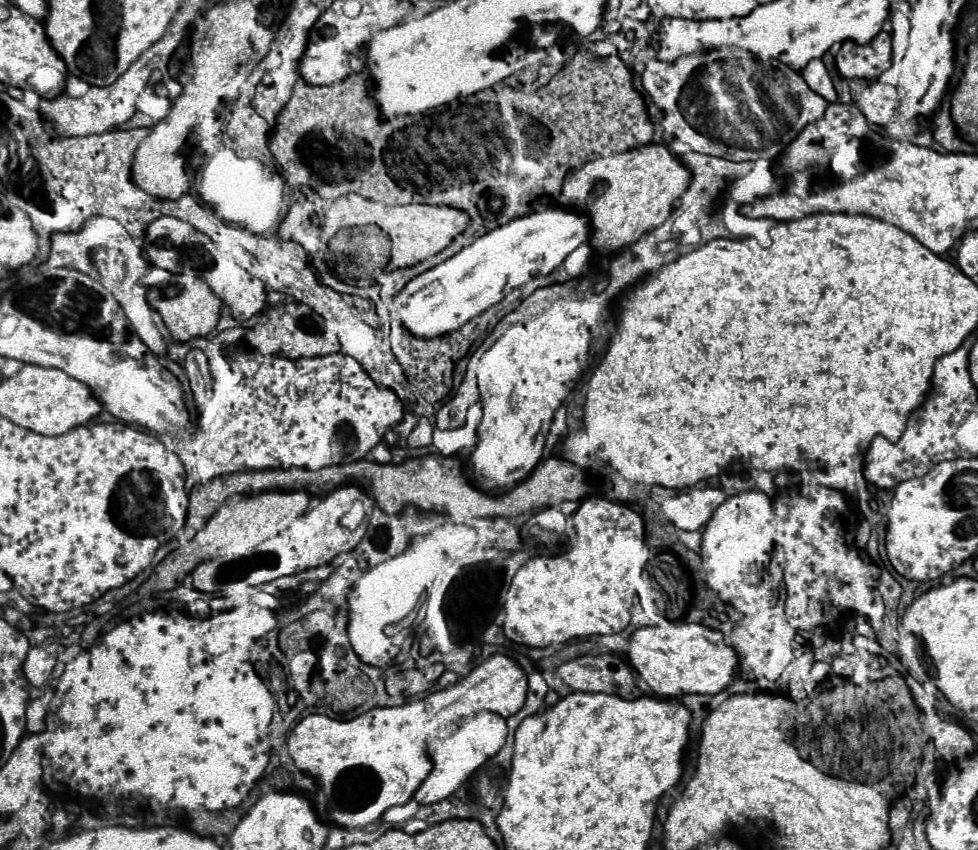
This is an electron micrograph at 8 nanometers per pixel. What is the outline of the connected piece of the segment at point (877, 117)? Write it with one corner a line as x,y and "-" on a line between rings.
877,83
859,93
857,105
873,125
885,127
891,121
891,115
897,113
899,95
893,87
885,83

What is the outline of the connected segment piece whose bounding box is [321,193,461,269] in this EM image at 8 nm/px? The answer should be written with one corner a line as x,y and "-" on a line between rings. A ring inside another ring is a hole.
349,193
337,201
331,203
331,207
325,211
325,223
321,229
343,229
343,227
357,227
357,225
377,225
383,233
387,233
391,251
389,261
395,269
413,267
439,251
443,251
451,239
461,233
453,227
451,209
449,207
433,207
433,205
383,205
381,201
365,199
357,193

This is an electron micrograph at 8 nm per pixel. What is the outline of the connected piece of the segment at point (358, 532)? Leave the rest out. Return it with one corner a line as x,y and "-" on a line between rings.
341,487
333,493
329,493
327,497
315,501
311,511
297,517
289,529
271,537
269,545
275,545
275,553
267,553
267,569
273,571
275,579
295,575
295,573
301,573
301,571
307,571
307,569
313,569
313,567
331,565
337,555
353,551
365,535
365,525
359,525
355,531
347,531
345,527
341,527
337,523
339,523
339,517
343,513
347,513
351,509
351,505
355,505
355,503
373,505
371,499
361,489

